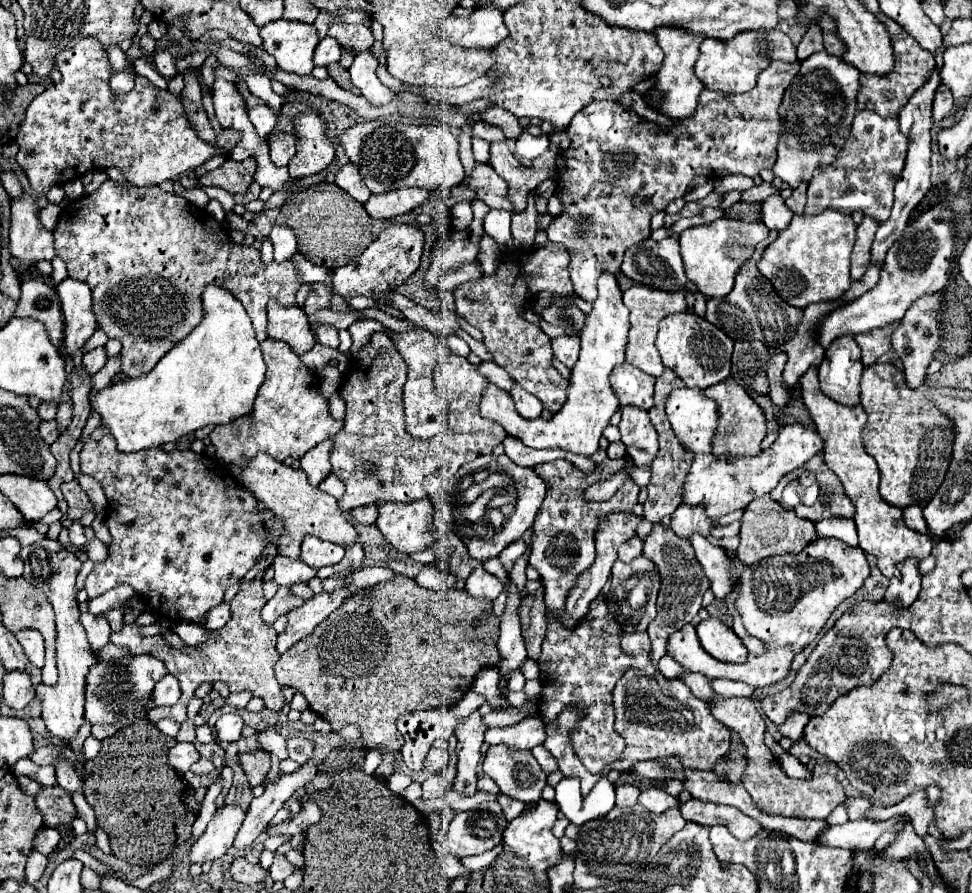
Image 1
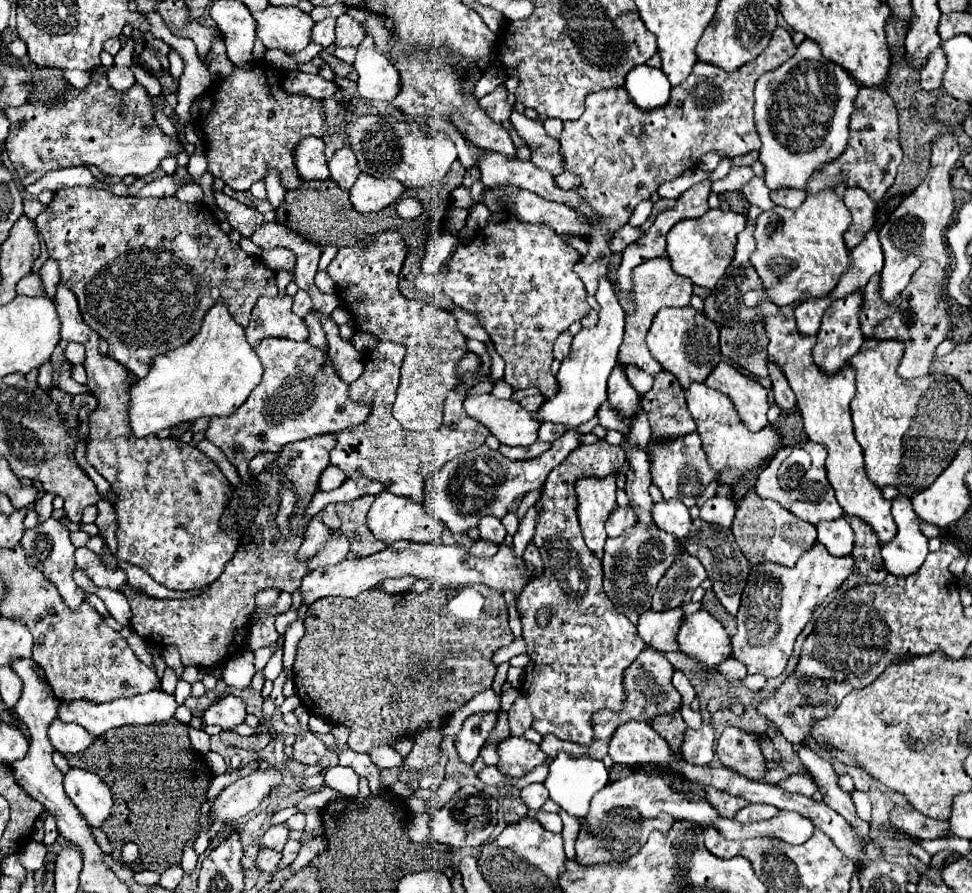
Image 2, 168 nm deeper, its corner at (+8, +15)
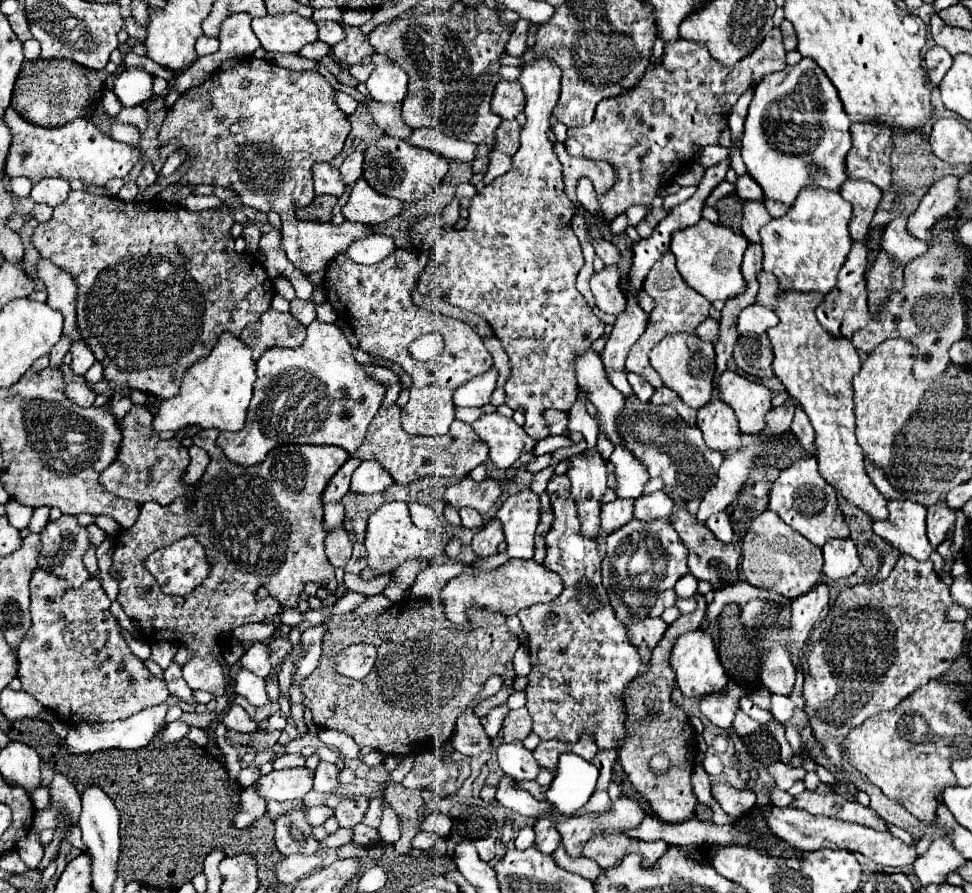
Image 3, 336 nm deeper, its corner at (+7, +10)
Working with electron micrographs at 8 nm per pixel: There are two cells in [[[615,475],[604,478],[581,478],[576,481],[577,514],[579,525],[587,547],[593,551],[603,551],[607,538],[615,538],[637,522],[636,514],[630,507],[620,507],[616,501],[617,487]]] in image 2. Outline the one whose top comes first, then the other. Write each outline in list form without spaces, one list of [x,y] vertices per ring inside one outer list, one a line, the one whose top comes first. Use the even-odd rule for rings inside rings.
[[[615,475],[581,478],[576,481],[579,525],[587,547],[593,552],[603,551],[607,540],[605,521],[619,507],[616,486]]]
[[[618,507],[609,514],[608,520],[605,521],[605,531],[607,538],[615,538],[626,532],[626,529],[637,522],[636,514],[630,507]]]

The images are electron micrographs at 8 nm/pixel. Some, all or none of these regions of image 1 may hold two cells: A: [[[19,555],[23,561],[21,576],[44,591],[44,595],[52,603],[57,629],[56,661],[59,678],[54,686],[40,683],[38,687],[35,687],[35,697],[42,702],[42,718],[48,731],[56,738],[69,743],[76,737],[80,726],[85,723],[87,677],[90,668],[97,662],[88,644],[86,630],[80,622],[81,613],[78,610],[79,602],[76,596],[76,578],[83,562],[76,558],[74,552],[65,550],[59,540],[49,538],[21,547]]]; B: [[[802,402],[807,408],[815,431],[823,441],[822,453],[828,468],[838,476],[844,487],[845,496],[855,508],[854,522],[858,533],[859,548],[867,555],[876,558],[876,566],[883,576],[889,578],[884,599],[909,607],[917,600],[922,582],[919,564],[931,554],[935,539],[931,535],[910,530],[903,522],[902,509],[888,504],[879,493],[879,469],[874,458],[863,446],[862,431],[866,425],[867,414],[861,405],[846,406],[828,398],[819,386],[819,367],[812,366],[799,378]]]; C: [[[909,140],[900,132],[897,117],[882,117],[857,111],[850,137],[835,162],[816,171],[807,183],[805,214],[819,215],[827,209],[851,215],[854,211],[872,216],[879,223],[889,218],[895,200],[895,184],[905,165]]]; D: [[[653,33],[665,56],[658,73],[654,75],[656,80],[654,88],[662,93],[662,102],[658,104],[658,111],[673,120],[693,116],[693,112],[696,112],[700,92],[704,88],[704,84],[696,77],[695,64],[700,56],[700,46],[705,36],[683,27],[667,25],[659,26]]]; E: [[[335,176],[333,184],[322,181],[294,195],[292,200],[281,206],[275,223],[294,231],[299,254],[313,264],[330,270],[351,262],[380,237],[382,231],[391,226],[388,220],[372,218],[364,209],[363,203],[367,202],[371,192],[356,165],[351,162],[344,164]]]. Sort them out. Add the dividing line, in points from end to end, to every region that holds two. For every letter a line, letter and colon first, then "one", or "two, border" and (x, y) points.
A: one
B: two, border (920, 560), (912, 556), (903, 559), (896, 566), (899, 574), (889, 579)
C: one
D: one
E: two, border (333, 184), (335, 183), (354, 199), (362, 203)

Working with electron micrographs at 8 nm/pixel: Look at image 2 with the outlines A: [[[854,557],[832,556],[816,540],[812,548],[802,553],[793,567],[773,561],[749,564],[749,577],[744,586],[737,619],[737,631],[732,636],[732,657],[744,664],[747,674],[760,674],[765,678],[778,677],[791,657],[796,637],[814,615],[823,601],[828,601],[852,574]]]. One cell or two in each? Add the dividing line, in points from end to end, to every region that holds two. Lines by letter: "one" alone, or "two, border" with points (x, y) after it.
A: one

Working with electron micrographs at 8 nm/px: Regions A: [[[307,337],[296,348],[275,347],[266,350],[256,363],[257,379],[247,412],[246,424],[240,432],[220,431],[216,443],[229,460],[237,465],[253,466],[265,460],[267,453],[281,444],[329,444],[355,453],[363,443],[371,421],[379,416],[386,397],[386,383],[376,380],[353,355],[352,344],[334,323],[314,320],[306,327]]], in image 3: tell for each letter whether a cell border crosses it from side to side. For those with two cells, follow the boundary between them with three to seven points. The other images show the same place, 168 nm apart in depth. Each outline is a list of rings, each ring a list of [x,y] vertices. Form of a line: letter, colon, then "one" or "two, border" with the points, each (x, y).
A: one

